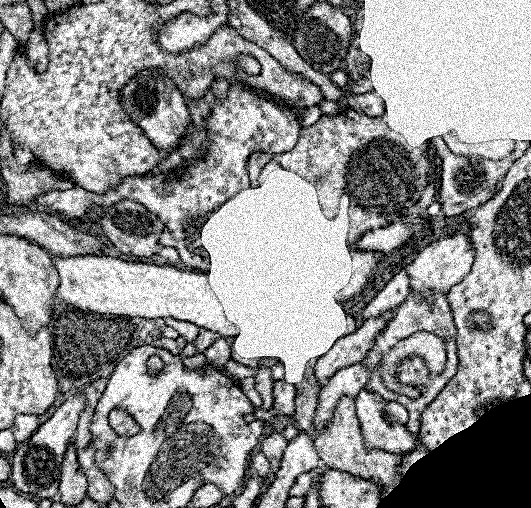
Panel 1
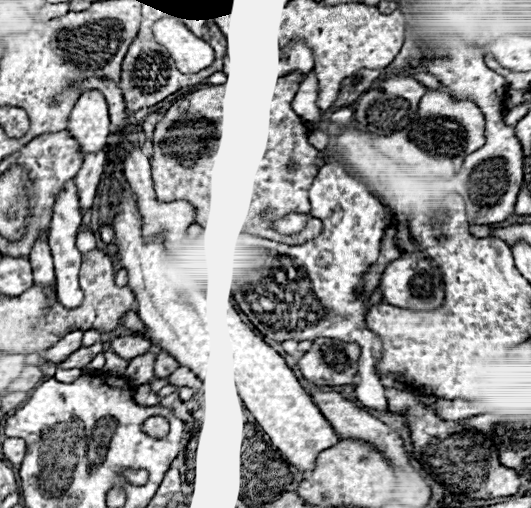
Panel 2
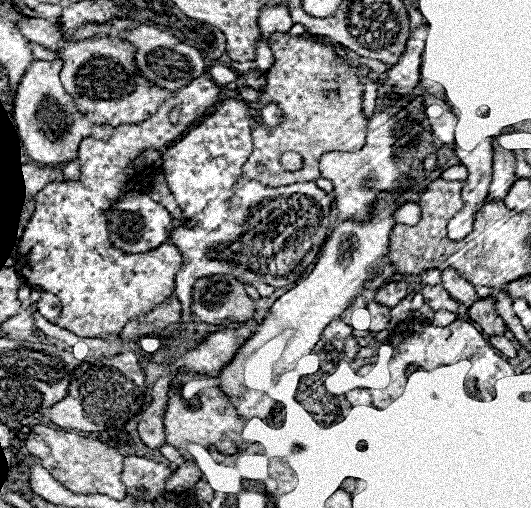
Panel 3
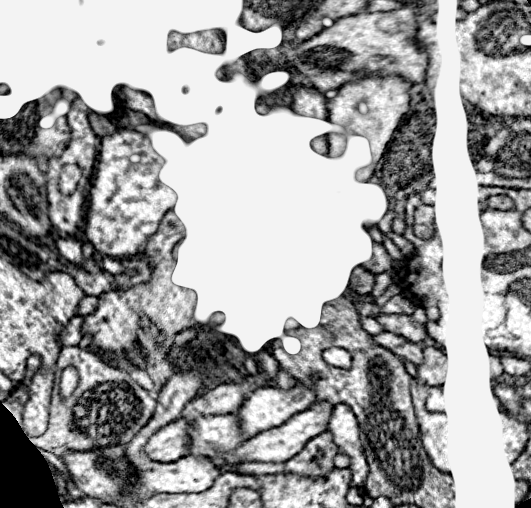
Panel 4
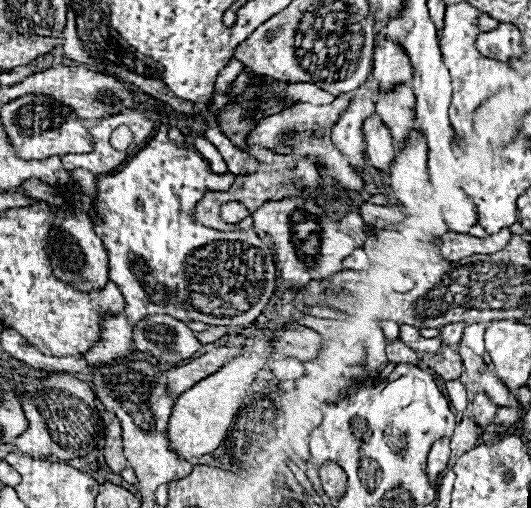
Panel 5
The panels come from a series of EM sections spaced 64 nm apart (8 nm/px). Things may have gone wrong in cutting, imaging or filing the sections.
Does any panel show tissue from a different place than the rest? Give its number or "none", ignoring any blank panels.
none

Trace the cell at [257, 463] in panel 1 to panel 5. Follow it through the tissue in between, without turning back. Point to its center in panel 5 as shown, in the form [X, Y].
[454, 390]

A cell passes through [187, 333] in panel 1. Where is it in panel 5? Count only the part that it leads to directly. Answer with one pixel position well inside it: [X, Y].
[285, 368]

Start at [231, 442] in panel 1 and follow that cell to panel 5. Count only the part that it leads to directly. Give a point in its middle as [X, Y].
[391, 428]

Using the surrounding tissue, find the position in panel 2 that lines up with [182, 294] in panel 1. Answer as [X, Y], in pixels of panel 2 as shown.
[246, 360]

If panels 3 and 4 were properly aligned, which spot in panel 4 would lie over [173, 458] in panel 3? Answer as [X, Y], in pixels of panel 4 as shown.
[396, 7]

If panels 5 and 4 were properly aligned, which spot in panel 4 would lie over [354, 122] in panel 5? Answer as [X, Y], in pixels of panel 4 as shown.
[183, 391]

